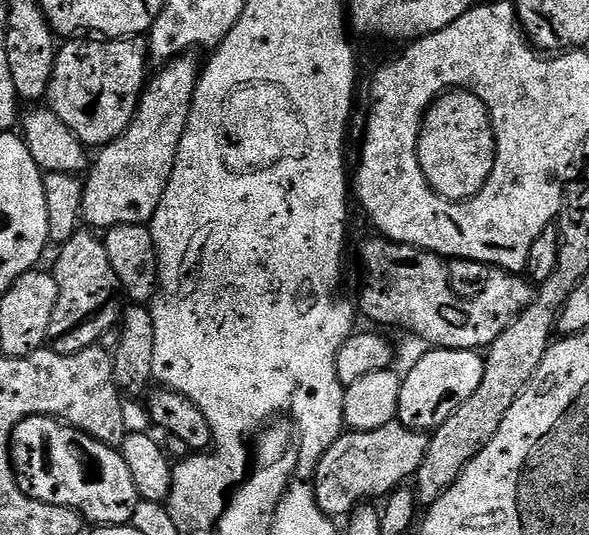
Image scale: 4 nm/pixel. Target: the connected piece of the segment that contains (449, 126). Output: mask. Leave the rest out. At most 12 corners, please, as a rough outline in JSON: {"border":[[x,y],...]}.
{"border":[[471,90],[441,94],[416,150],[436,194],[468,201],[489,181],[496,136]]}

